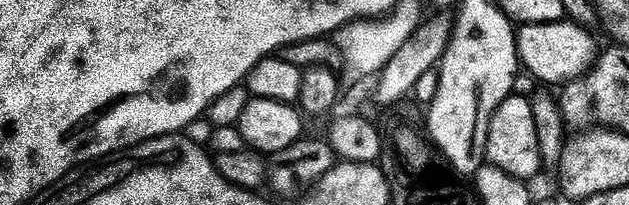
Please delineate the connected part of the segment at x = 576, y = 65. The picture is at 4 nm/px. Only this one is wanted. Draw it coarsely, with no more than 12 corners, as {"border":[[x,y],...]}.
{"border":[[526,24],[518,60],[543,85],[576,82],[597,63],[587,27]]}

